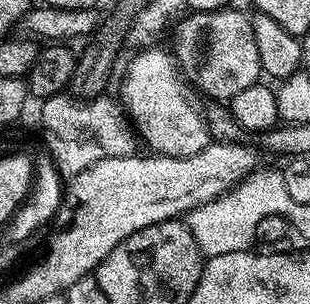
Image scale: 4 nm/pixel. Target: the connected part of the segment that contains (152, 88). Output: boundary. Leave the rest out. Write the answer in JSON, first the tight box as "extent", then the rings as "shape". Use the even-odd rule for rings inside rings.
{"extent":[122,47,207,157],"shape":[[[151,47],[137,54],[139,57],[126,69],[126,86],[122,93],[126,96],[126,105],[133,119],[154,147],[155,154],[163,157],[189,155],[194,146],[198,146],[204,139],[202,126],[207,122],[194,118],[191,102],[186,101],[185,95],[174,86],[176,65],[171,54],[157,51],[157,48]]]}

